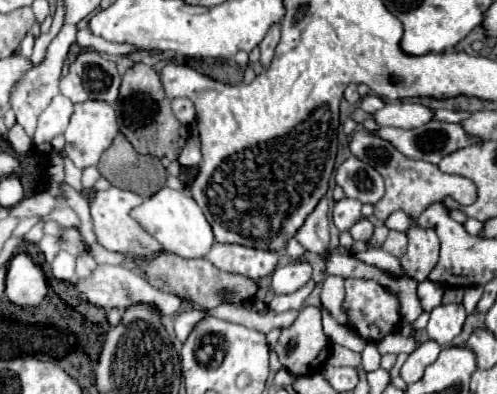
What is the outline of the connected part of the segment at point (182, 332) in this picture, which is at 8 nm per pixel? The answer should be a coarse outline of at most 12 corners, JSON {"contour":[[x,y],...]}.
{"contour":[[197,308],[175,316],[175,334],[181,342],[203,318],[205,310]]}

